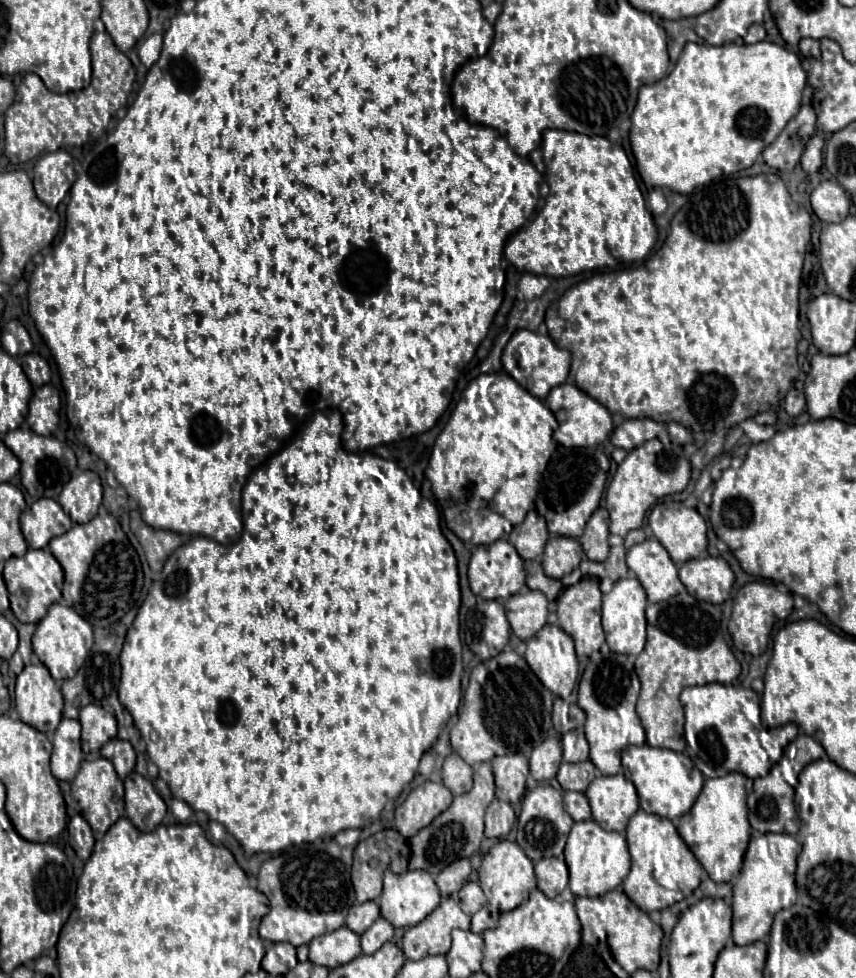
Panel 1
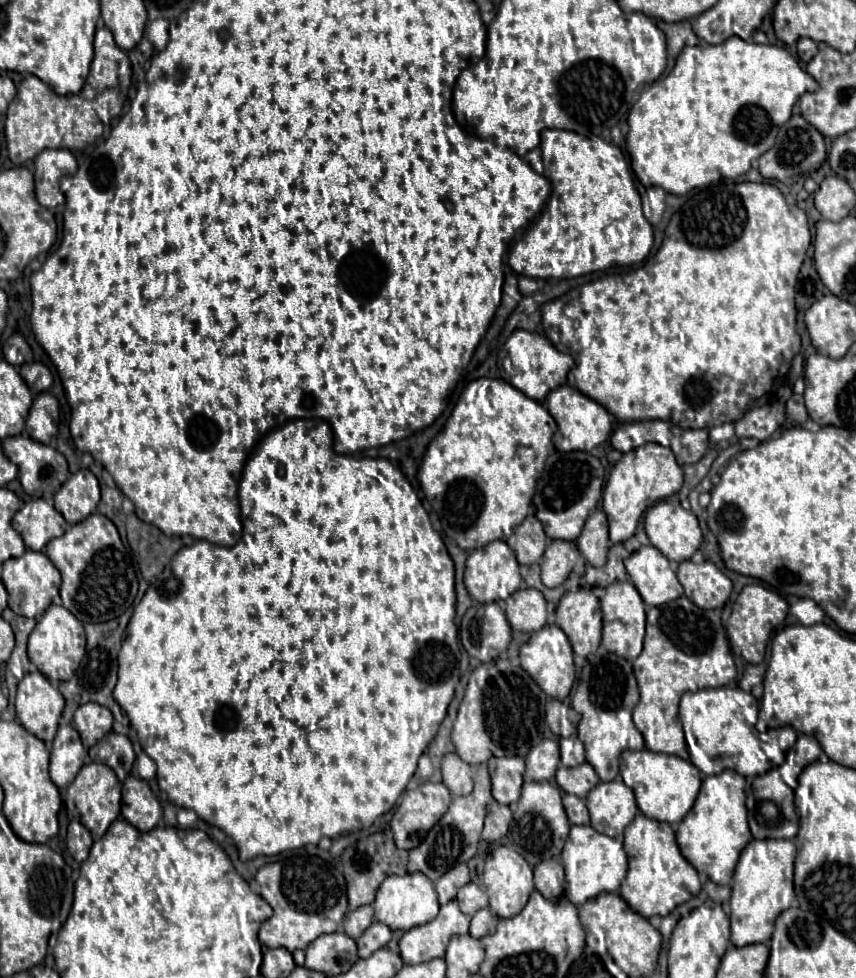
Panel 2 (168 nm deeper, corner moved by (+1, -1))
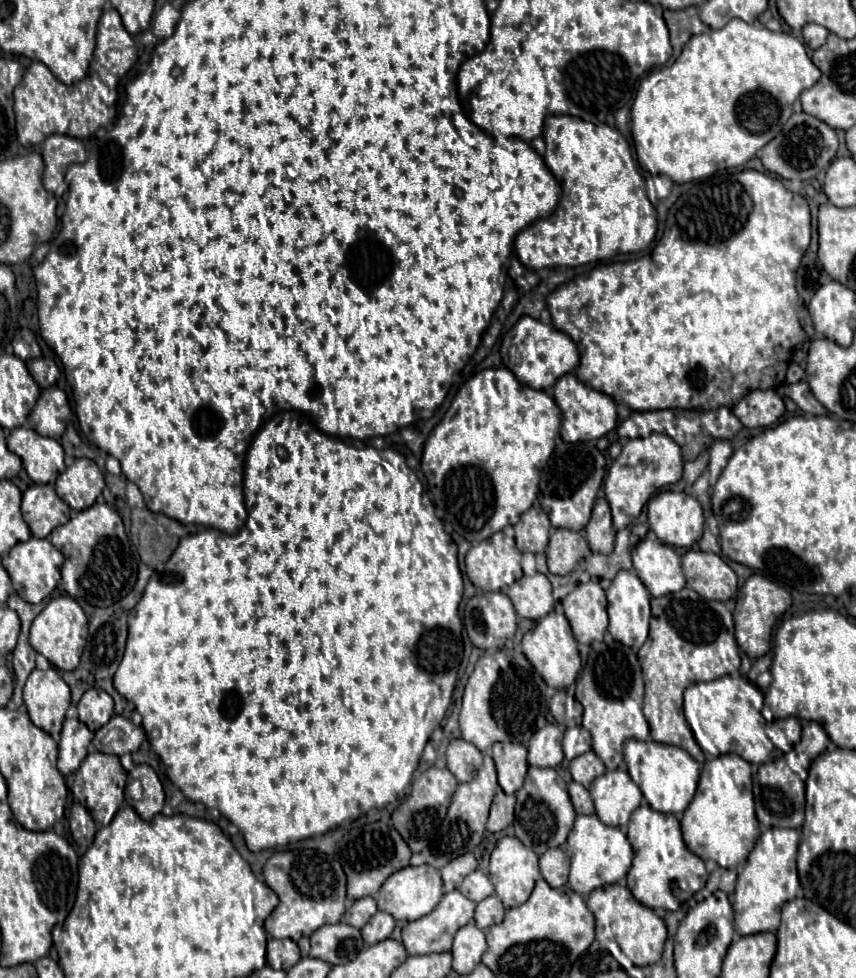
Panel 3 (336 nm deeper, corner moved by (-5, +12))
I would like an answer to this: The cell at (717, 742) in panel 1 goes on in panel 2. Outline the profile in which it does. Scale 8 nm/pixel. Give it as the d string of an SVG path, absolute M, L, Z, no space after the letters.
M739 687L685 693L679 705L679 719L693 765L705 776L721 773L724 769L737 769L737 773L743 777L755 777L781 765L785 761L785 753L795 744L798 734L789 726L759 733L755 729L758 713L758 701L755 701L751 693L745 693Z

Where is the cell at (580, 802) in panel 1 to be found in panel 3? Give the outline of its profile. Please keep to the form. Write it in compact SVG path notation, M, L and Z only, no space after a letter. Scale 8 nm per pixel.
M571 782L569 784L569 796L571 796L571 802L573 802L577 814L595 814L593 800L591 800L591 796L583 784Z

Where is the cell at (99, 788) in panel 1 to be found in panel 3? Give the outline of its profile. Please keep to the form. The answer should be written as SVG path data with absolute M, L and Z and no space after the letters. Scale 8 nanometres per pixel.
M91 752L79 772L83 776L83 794L89 814L99 826L107 826L125 798L127 772L117 756L103 752Z

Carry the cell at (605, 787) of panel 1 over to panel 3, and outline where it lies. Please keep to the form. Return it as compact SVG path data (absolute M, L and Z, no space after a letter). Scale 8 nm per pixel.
M625 770L605 772L591 784L591 798L595 812L603 824L623 828L629 822L631 812L641 804L643 794Z

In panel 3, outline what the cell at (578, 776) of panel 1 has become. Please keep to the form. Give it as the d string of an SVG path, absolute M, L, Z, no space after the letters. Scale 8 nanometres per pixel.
M587 752L583 756L577 756L575 760L569 762L569 772L575 782L583 786L591 786L591 782L606 772L603 762L595 756L595 752Z

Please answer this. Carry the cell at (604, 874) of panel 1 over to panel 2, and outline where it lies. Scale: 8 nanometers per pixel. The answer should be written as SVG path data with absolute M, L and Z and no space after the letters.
M589 825L571 827L561 853L561 863L565 869L565 897L575 905L583 905L587 899L593 899L601 893L617 891L627 873L627 855L623 851L623 843L597 833Z

